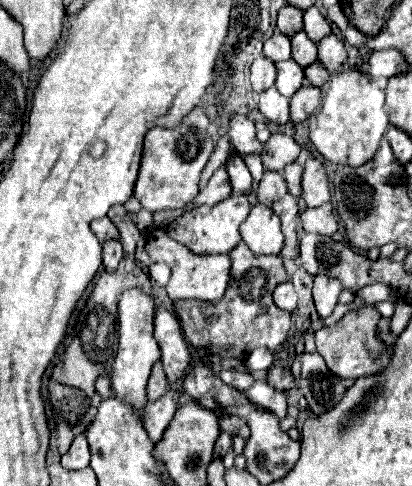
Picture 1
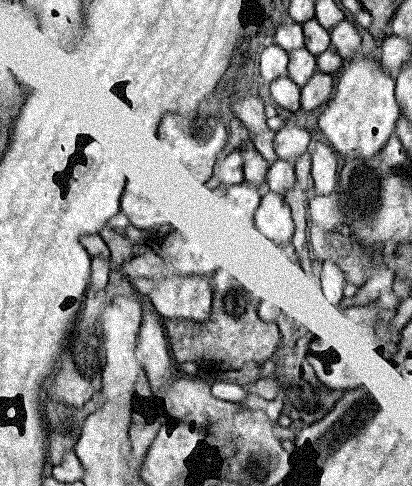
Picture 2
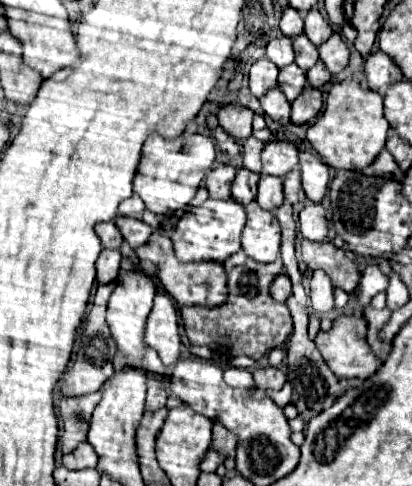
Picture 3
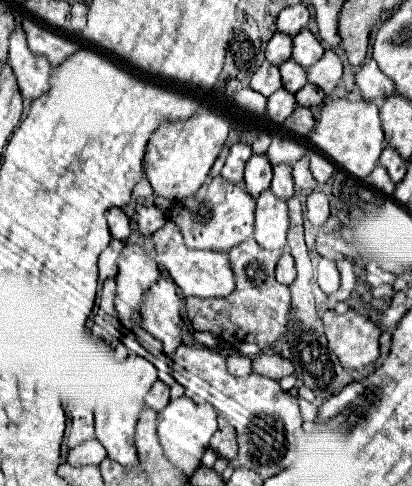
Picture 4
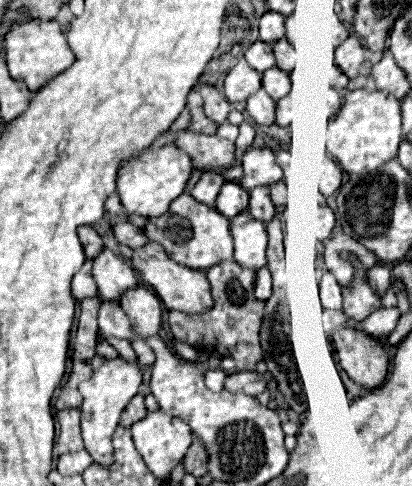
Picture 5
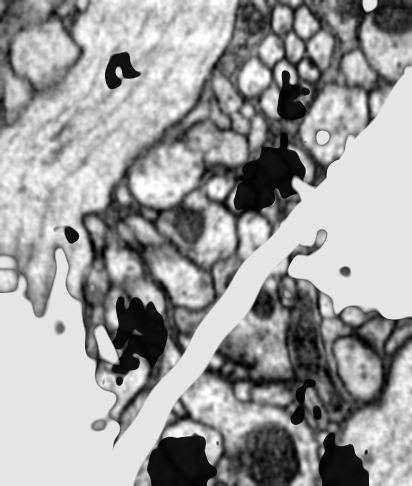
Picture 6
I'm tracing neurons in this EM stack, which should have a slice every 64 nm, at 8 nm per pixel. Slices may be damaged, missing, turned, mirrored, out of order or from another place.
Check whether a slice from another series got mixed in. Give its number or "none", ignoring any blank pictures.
none

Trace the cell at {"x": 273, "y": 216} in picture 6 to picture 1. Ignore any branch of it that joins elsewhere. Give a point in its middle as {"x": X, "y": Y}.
{"x": 273, "y": 187}

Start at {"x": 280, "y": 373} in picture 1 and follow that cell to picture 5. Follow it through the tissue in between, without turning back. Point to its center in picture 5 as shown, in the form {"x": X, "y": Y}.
{"x": 251, "y": 383}

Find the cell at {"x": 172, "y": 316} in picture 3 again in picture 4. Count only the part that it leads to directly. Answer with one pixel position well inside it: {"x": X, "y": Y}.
{"x": 164, "y": 312}

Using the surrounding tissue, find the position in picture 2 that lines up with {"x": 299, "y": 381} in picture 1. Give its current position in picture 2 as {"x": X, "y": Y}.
{"x": 290, "y": 392}

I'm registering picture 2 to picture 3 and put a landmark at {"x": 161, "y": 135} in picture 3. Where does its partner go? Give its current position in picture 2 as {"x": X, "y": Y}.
{"x": 175, "y": 119}

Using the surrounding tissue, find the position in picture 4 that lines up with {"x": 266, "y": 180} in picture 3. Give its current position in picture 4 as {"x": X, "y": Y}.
{"x": 277, "y": 161}

